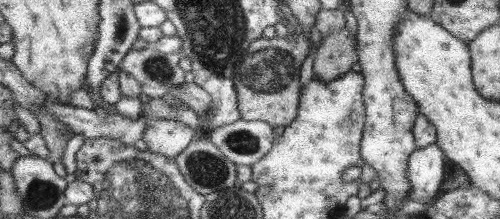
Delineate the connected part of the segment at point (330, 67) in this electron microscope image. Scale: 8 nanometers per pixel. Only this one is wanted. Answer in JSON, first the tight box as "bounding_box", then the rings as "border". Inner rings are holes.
{"bounding_box":[313,27,360,83],"border":[[[343,27],[339,32],[322,38],[321,44],[317,48],[316,58],[313,61],[314,76],[328,83],[337,80],[351,71],[353,64],[360,62],[359,51],[357,35],[355,38],[347,27]]]}

